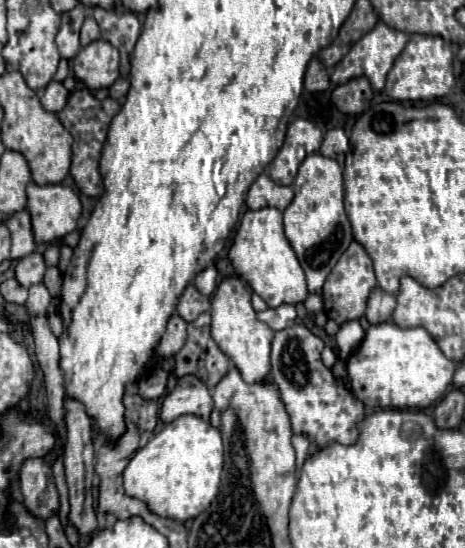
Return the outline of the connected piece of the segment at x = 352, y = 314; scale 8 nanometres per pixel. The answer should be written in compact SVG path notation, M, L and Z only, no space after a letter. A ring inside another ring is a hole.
M353 240L351 246L341 254L339 262L331 270L331 274L329 274L329 278L327 278L325 286L323 286L325 314L331 320L335 320L337 324L343 324L347 320L359 320L365 314L367 298L369 298L369 292L373 290L373 286L377 286L377 280L375 280L371 258L365 252L365 248L359 242Z

